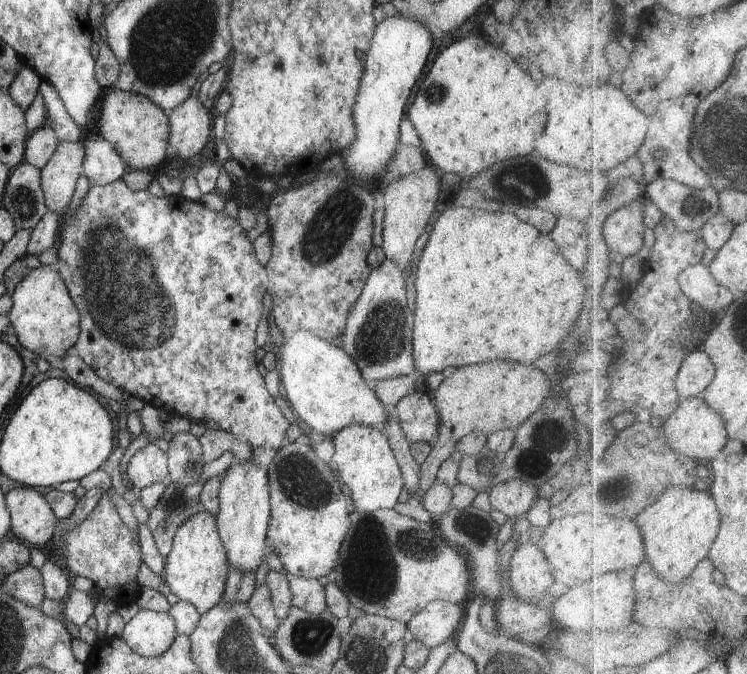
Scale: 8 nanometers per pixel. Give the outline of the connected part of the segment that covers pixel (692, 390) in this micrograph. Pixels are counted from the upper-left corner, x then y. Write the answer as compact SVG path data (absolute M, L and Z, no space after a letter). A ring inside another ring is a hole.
M702 346L696 347L684 362L677 386L683 397L701 397L716 378L716 363Z

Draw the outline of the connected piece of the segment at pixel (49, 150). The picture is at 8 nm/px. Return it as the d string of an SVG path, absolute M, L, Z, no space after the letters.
M50 126L39 127L26 140L24 161L41 170L54 155L59 142Z

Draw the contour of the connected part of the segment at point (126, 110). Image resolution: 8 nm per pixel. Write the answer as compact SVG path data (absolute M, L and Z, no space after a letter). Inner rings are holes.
M117 89L106 90L100 118L98 118L98 132L122 158L124 165L138 171L154 168L162 164L167 158L169 139L169 123L167 112L162 111L146 96Z

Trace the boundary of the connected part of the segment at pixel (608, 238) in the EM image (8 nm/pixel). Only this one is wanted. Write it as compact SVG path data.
M642 196L608 218L601 231L608 257L628 258L644 248L644 234L648 230L644 214L646 201L647 196Z

